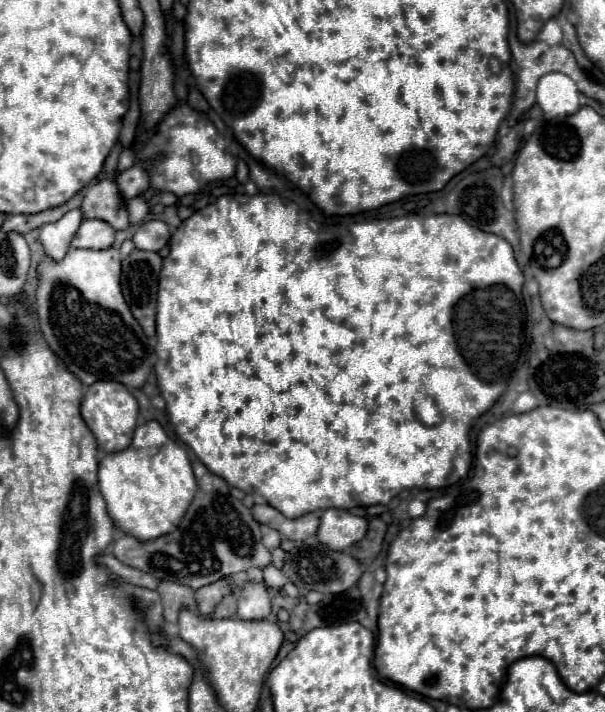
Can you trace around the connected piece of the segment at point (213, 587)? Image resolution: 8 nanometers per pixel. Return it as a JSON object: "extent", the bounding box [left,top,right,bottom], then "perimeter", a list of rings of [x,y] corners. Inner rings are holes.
{"extent":[197,579,231,615],"perimeter":[[[221,579],[221,581],[217,581],[217,583],[211,583],[211,585],[207,585],[207,587],[197,589],[199,611],[201,611],[203,615],[209,615],[209,613],[215,609],[215,605],[221,601],[221,597],[227,595],[229,591],[231,591],[231,581],[227,581],[227,579]]]}

